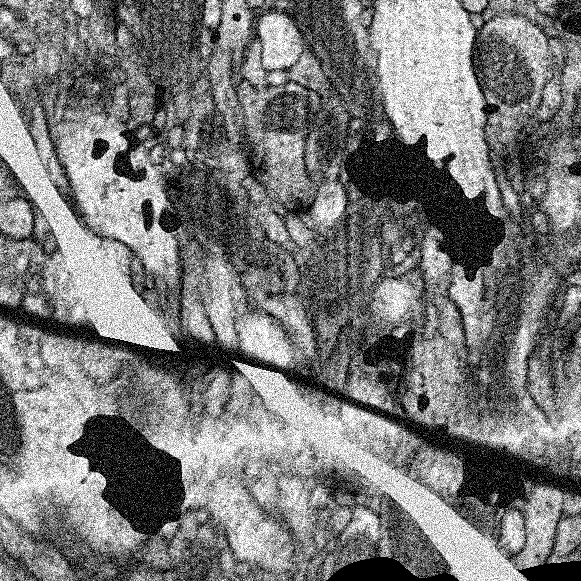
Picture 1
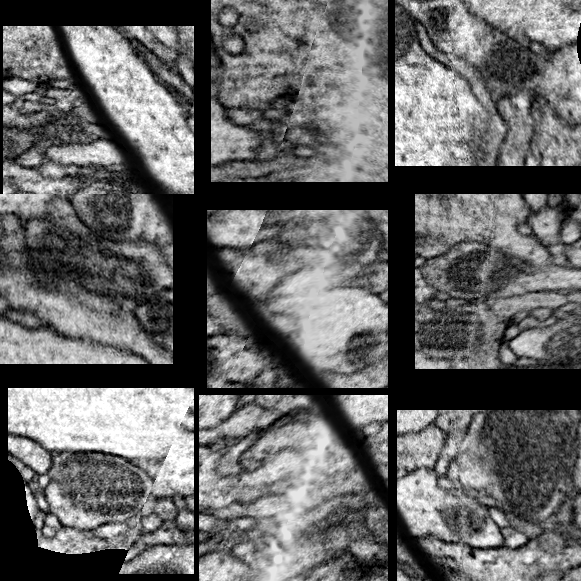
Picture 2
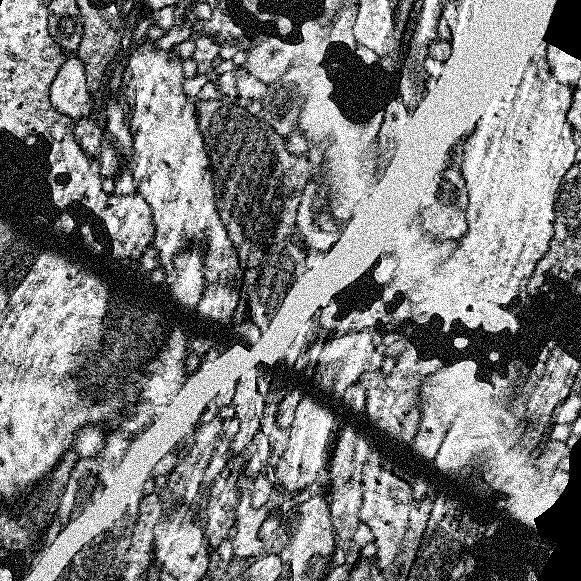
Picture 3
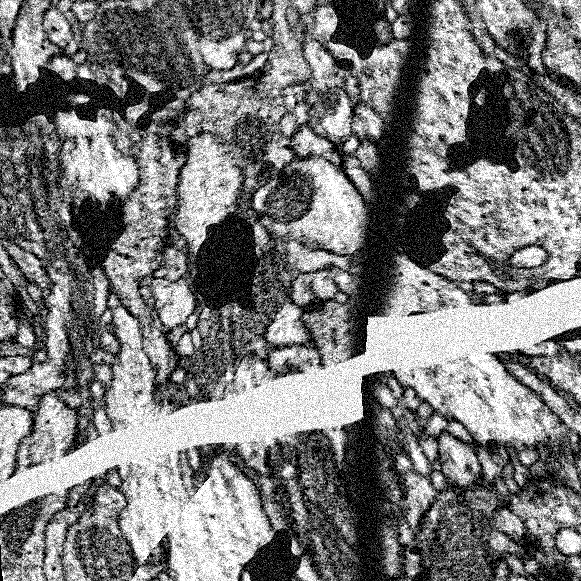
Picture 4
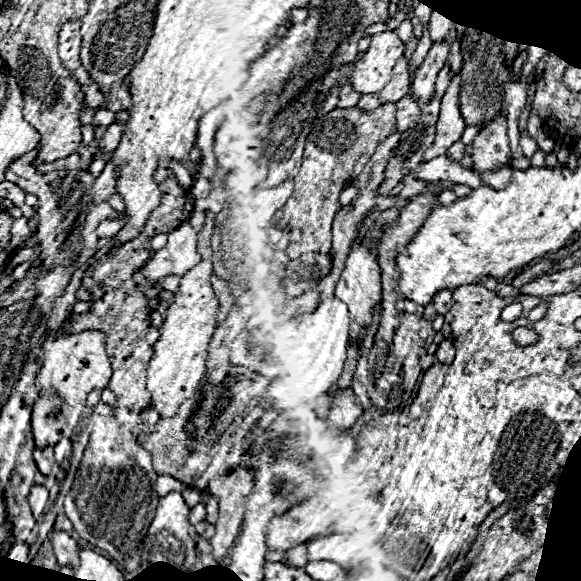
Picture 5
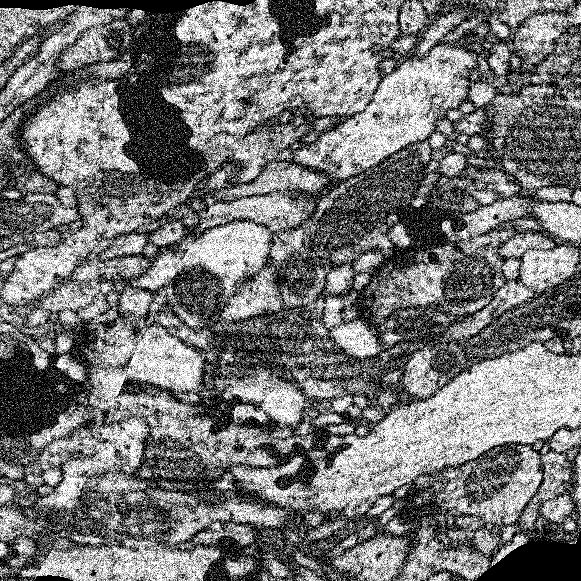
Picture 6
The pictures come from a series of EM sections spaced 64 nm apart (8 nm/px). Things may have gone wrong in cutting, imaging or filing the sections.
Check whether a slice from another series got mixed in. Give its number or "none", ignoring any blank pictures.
none

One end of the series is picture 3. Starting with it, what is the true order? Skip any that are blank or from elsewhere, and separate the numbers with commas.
3, 6, 1, 4, 5, 2

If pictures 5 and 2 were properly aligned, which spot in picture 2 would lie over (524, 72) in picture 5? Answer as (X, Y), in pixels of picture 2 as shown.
(43, 92)

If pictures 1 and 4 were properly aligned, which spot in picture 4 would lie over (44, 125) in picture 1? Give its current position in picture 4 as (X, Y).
(551, 406)

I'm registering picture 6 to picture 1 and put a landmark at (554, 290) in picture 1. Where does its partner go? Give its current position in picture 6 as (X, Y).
(310, 553)

